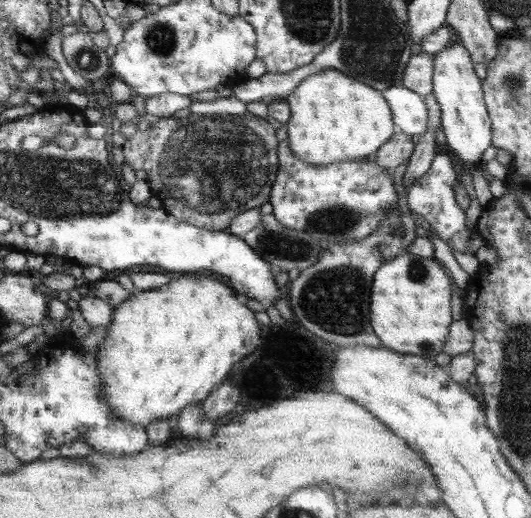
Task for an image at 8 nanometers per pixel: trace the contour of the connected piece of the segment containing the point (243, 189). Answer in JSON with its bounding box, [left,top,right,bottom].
[122,111,280,231]

